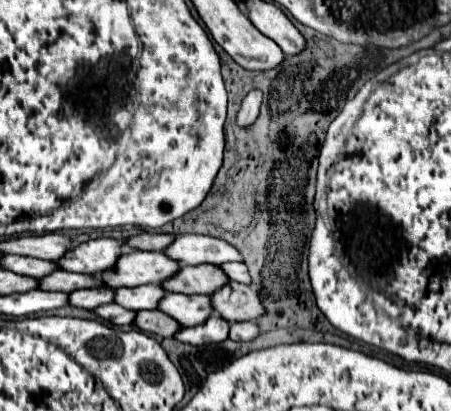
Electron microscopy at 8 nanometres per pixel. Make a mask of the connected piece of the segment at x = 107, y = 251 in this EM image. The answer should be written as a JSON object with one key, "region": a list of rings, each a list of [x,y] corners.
{"region":[[[113,238],[89,240],[89,242],[69,248],[59,260],[55,260],[55,264],[65,272],[101,274],[115,266],[121,254],[121,246],[123,242],[113,240]]]}

